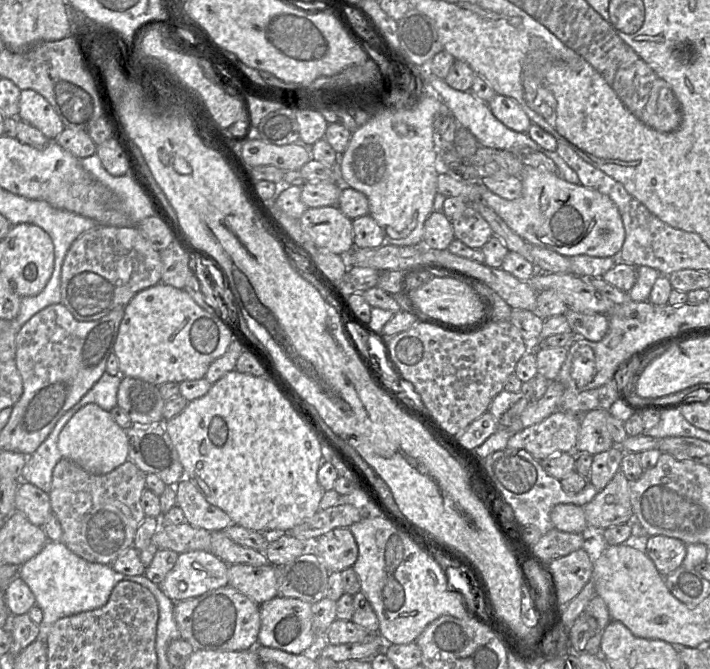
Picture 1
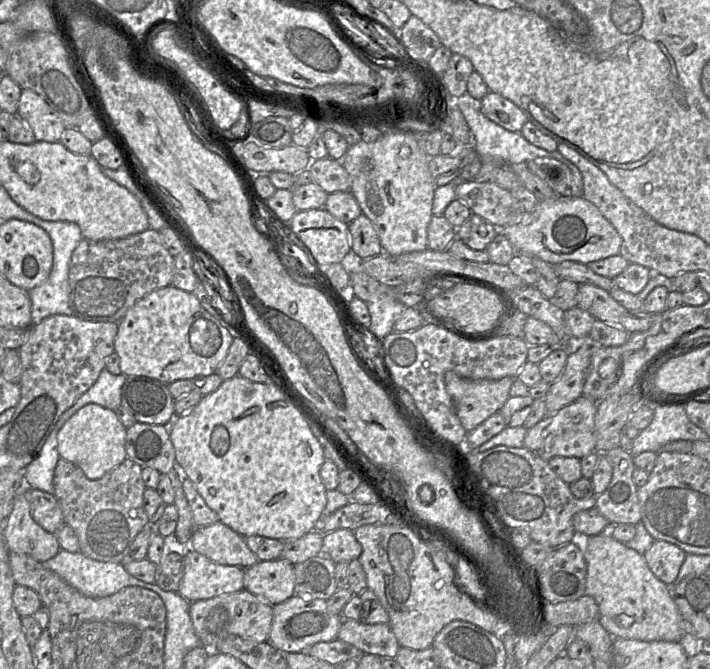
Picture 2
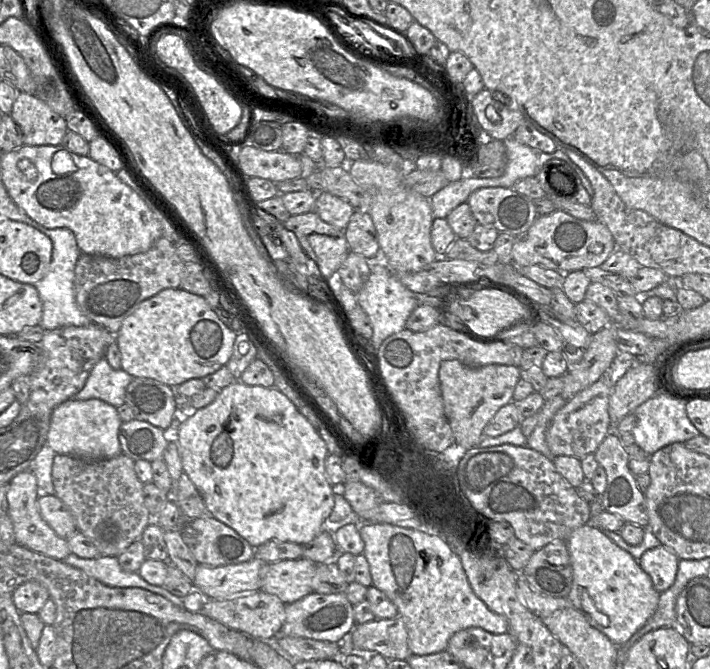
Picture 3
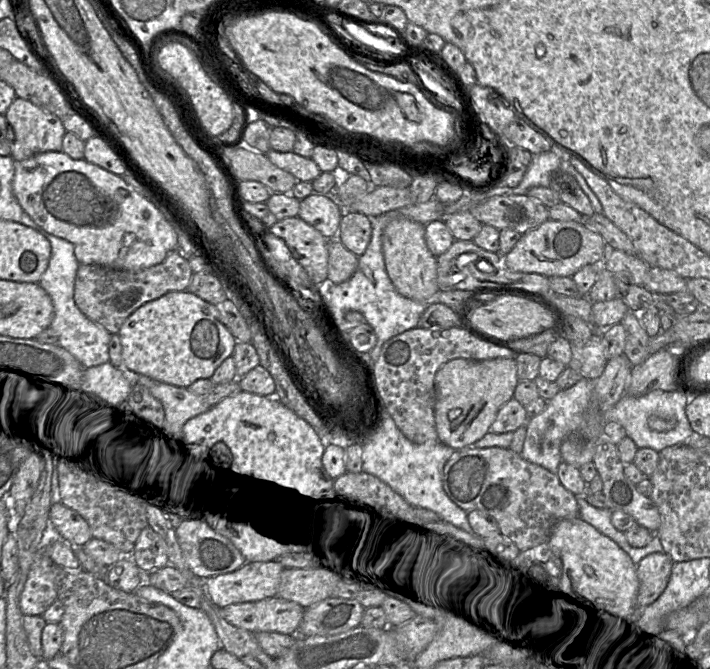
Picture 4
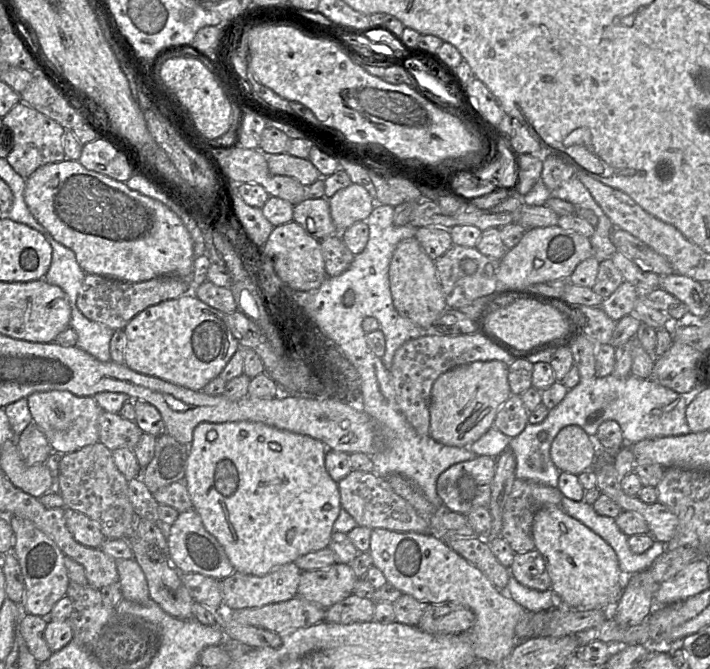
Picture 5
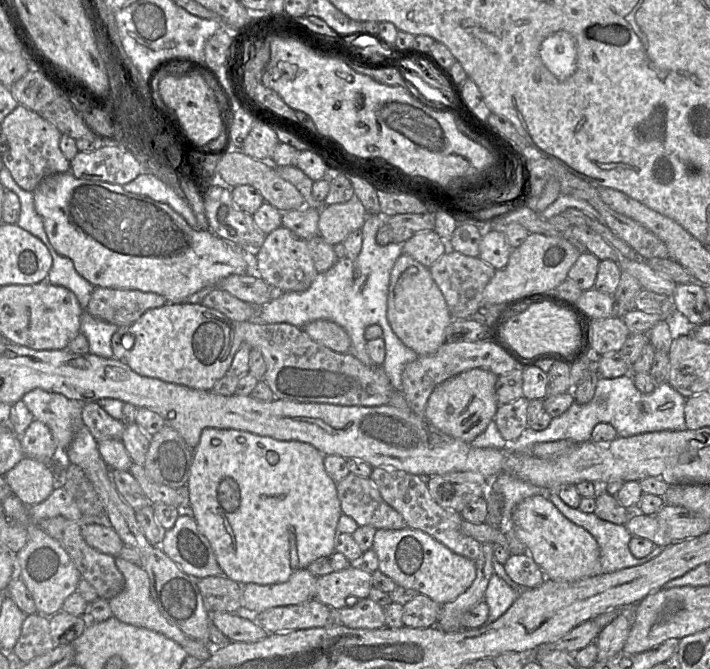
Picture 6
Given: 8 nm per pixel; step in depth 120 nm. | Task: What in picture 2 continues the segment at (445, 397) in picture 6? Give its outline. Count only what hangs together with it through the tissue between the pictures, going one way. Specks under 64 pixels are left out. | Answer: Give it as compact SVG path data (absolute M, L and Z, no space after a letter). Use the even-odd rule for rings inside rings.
M454 371L444 375L445 389L451 397L456 414L467 432L472 431L493 413L499 411L510 397L509 391L514 378L506 376L497 380L471 380L460 377Z

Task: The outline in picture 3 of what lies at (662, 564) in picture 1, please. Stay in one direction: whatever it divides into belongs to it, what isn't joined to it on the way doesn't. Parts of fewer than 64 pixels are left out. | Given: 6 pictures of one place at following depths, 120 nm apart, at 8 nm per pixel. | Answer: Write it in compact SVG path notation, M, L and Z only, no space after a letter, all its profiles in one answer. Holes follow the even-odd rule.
M659 545L646 550L638 563L651 578L655 590L662 593L675 581L679 558L670 549Z

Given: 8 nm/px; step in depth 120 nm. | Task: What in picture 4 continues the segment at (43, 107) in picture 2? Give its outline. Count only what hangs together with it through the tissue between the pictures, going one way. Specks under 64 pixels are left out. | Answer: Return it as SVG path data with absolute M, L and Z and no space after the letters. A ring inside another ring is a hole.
M16 97L4 114L13 130L11 157L23 161L34 155L62 151L66 133L62 120L30 101Z

